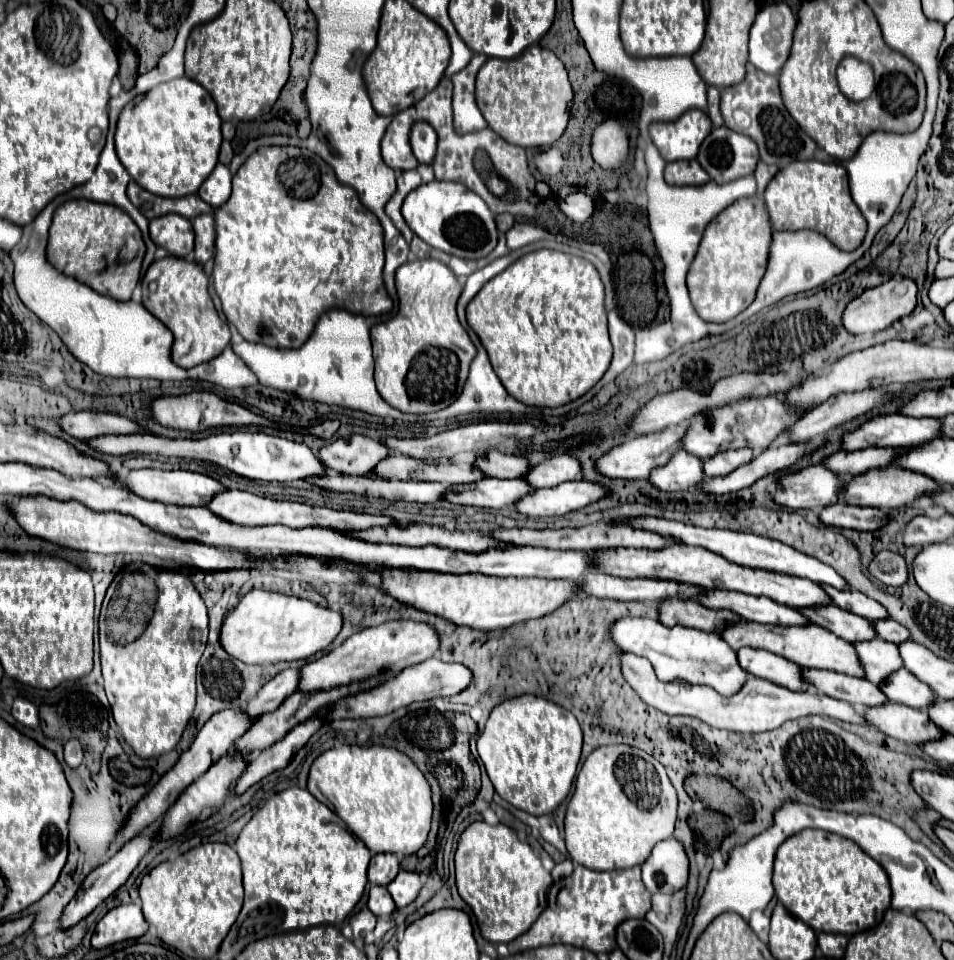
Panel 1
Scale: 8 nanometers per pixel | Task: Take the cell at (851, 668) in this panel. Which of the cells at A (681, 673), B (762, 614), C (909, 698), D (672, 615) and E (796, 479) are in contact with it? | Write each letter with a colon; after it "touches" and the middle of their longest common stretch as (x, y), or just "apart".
A: touches (727, 642)
B: touches (778, 624)
C: apart
D: touches (730, 625)
E: apart

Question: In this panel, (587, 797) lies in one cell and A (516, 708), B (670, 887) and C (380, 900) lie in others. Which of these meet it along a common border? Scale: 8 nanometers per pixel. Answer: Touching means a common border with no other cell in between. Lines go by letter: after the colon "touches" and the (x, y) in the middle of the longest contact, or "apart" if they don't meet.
A: touches (575, 778)
B: touches (654, 846)
C: apart

